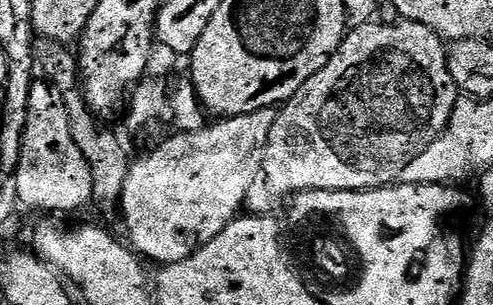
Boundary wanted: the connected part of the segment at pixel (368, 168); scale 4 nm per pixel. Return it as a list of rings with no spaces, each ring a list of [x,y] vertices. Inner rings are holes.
[[[376,21],[350,28],[343,36],[342,45],[335,50],[334,57],[318,73],[309,77],[309,81],[305,81],[305,85],[301,85],[301,89],[297,89],[297,93],[288,103],[282,104],[278,108],[273,121],[273,129],[269,129],[269,141],[262,154],[261,186],[247,194],[246,206],[252,212],[274,212],[275,202],[278,199],[290,200],[300,191],[375,191],[379,187],[390,187],[403,175],[405,165],[409,165],[409,161],[413,161],[413,157],[425,153],[425,149],[429,149],[429,145],[433,145],[433,141],[437,141],[439,134],[447,130],[451,115],[455,112],[455,102],[461,97],[459,88],[455,86],[453,77],[447,71],[448,44],[439,32],[429,29],[425,25],[410,21],[398,22]]]

